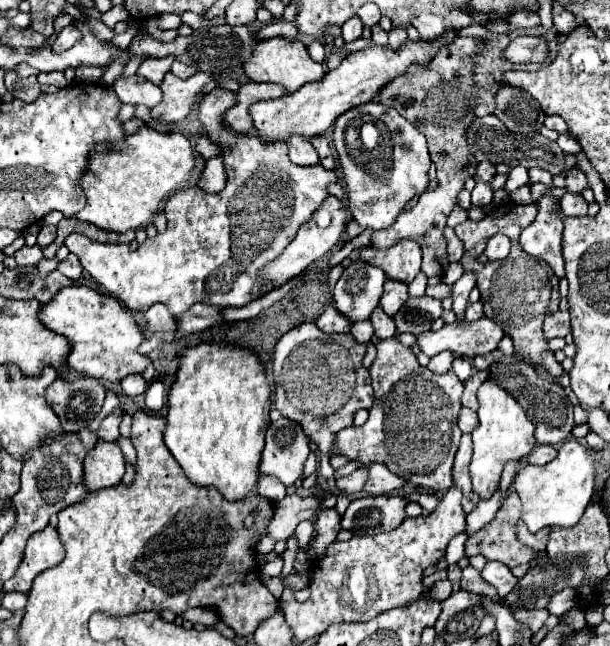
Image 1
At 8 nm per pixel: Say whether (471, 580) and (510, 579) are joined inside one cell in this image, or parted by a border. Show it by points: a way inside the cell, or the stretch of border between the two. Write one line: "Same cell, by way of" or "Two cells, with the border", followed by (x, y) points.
Two cells, with the border (481, 572), (482, 578), (489, 585), (494, 586), (501, 597), (505, 597)

